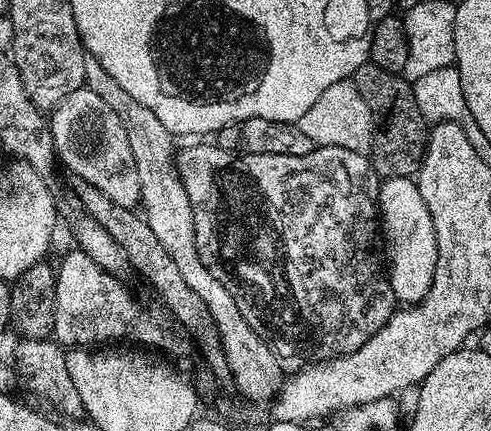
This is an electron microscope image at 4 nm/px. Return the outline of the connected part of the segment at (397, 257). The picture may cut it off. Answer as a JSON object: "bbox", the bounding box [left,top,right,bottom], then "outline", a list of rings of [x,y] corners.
{"bbox":[378,177,436,303],"outline":[[[387,177],[378,186],[378,211],[380,214],[380,233],[384,238],[384,249],[388,254],[388,276],[395,298],[402,303],[417,303],[428,295],[436,271],[436,231],[432,227],[432,215],[424,195],[420,195],[414,177]]]}

